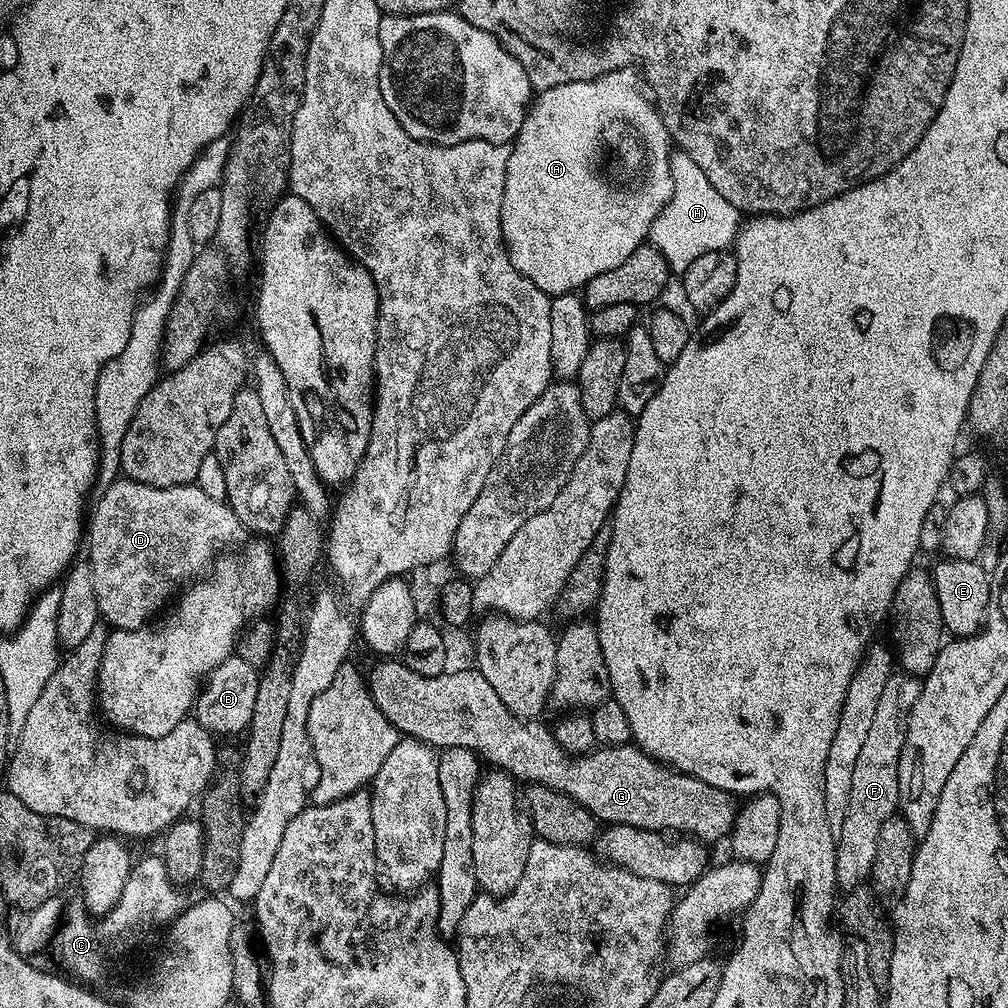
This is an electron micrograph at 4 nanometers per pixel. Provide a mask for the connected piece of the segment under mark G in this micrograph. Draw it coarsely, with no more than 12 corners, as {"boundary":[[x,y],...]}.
{"boundary":[[475,667],[366,672],[401,737],[469,748],[608,826],[725,839],[723,792],[635,743],[570,756]]}

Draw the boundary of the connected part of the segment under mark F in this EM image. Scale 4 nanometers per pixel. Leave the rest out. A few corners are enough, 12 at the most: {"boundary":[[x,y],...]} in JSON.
{"boundary":[[922,680],[878,694],[836,837],[836,882],[871,877],[900,806],[898,768]]}

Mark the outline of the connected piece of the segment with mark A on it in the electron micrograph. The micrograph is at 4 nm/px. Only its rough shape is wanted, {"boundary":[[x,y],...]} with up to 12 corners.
{"boundary":[[628,66],[543,89],[500,219],[549,298],[645,247],[674,144]]}

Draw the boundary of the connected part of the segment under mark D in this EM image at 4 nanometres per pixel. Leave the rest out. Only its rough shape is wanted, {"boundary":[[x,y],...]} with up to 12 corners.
{"boundary":[[118,478],[88,561],[101,619],[146,625],[246,537],[197,484]]}

